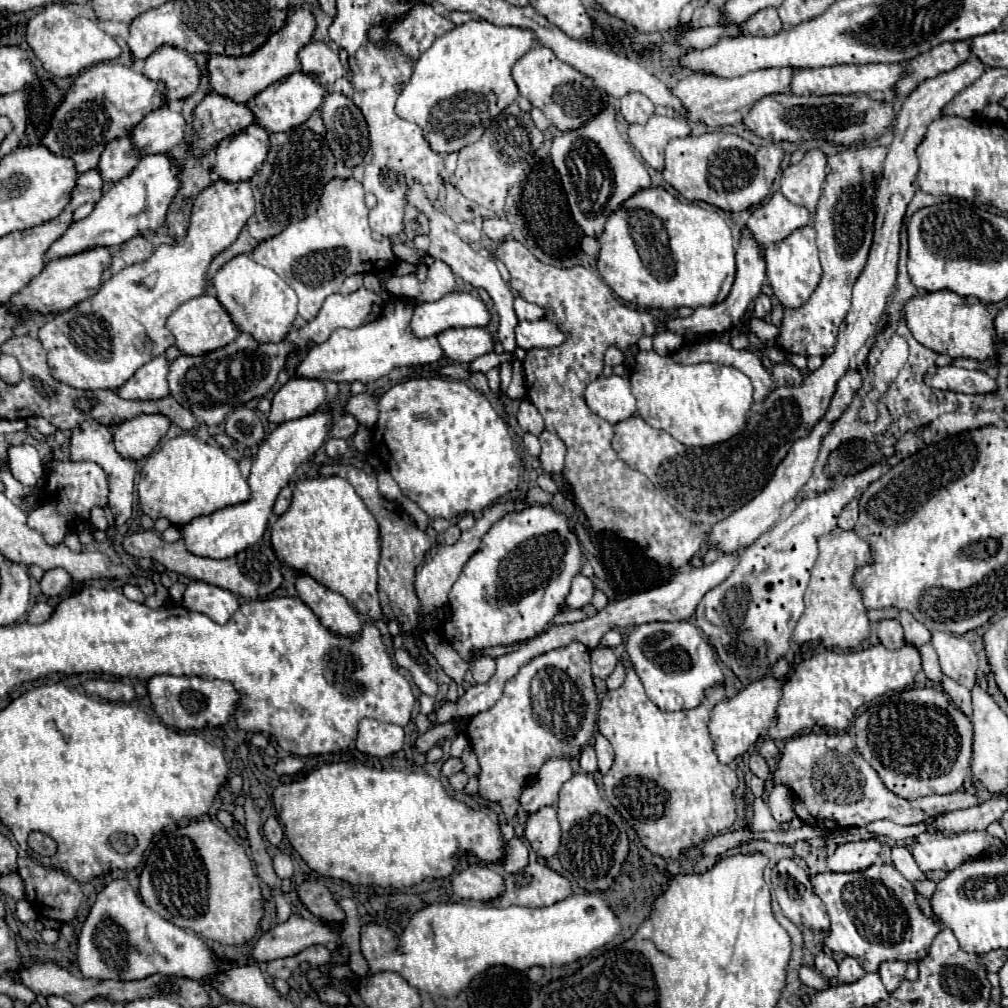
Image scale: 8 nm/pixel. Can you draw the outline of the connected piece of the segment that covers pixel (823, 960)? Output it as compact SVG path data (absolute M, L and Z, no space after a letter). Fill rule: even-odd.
M819 952L815 956L815 970L819 970L829 982L833 982L837 978L837 964L827 952Z

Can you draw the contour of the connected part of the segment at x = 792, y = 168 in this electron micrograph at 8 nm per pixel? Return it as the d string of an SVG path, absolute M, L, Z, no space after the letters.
M819 148L809 150L799 164L789 164L783 168L781 192L789 202L801 204L813 214L823 190L823 180L827 174L825 168L827 156Z

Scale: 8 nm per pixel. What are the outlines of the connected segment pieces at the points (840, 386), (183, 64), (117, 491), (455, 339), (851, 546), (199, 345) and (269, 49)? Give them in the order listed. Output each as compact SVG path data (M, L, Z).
M867 360L859 362L857 368L847 370L847 374L837 382L837 390L833 394L831 406L827 410L827 414L821 418L821 422L817 422L817 426L813 426L813 430L805 436L799 438L797 442L793 442L793 446L789 448L789 454L781 460L781 466L777 466L773 478L767 482L767 486L761 490L761 494L757 494L751 502L747 502L743 508L735 510L731 516L727 516L725 520L717 522L709 534L709 544L717 546L721 552L737 552L739 548L745 548L749 544L753 544L763 532L767 532L779 518L781 508L785 502L797 498L797 494L801 492L801 488L807 484L807 480L813 474L813 466L817 462L819 450L821 450L821 442L823 438L833 430L835 422L841 418L841 414L849 408L849 404L853 402L857 390L863 386L863 380L867 378Z
M161 46L155 50L143 64L143 74L153 80L165 84L165 102L185 100L199 86L199 66L195 60L177 48Z
M93 418L81 422L81 426L73 428L73 434L71 434L71 460L91 460L107 472L109 508L115 514L115 524L127 522L131 518L131 508L133 508L133 480L137 470L135 470L135 460L117 454L113 446L111 430L107 426L101 426L99 422L93 422Z
M483 328L443 330L437 338L445 356L449 356L453 362L459 364L469 364L475 358L493 352L493 340L489 332Z
M835 528L831 534L819 538L819 558L811 570L811 582L805 592L805 612L793 630L793 640L805 644L821 640L833 648L857 648L869 636L869 618L863 606L859 588L853 582L855 572L871 562L869 544L855 532Z
M203 294L203 296L191 298L185 304L181 304L169 316L167 328L173 332L177 348L183 354L189 354L189 356L199 356L199 354L223 348L241 334L237 330L237 326L233 326L233 320L229 318L229 312L221 306L221 302L217 302L217 298L213 294Z
M293 8L287 14L287 20L279 32L275 32L261 48L253 50L247 56L225 56L215 54L207 60L207 76L211 84L211 92L233 98L233 102L245 104L249 98L253 98L257 92L265 90L269 84L293 74L299 70L297 52L309 44L311 36L315 32L315 16L309 8Z

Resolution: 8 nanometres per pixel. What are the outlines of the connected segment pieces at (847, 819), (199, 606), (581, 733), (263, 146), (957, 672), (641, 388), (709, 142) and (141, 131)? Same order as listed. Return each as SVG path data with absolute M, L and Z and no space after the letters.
M803 734L787 740L777 770L773 772L775 784L785 784L793 792L793 808L797 816L809 824L831 830L835 824L845 826L867 826L873 820L893 820L895 824L909 826L925 822L929 816L937 816L965 806L979 806L983 800L973 794L953 792L945 796L925 796L917 800L905 800L893 794L875 768L863 760L855 748L855 740L847 734Z
M191 582L183 594L183 606L209 616L217 624L225 624L237 612L239 600L229 590L205 582Z
M571 642L563 648L545 652L541 656L529 660L525 666L521 666L517 676L507 680L501 700L493 708L473 716L467 724L469 742L471 742L471 748L475 750L475 754L479 758L479 766L481 766L479 794L485 800L501 804L501 808L507 816L517 814L519 796L525 788L527 778L535 776L547 758L551 758L551 756L573 758L583 750L583 746L589 744L589 740L593 736L599 700L597 700L597 694L593 688L593 676L591 676L587 652L589 650L581 642Z
M251 124L241 134L229 136L217 144L213 172L225 182L245 182L255 176L267 158L269 134Z
M933 632L931 644L937 650L943 674L973 690L977 684L977 654L973 646L963 636L947 632Z
M653 350L639 352L637 360L639 364L635 364L631 372L631 392L637 400L639 416L653 428L665 430L685 446L713 446L717 442L727 442L729 438L745 430L745 422L749 422L749 414L753 406L753 384L741 370L713 362L683 366L673 362L669 356L659 356Z
M735 134L687 136L667 144L663 178L691 202L707 202L727 212L741 212L767 198L783 156L783 148L773 148L773 144L755 146Z
M161 106L149 112L133 130L131 142L141 156L145 154L165 154L183 140L185 120L179 112Z

